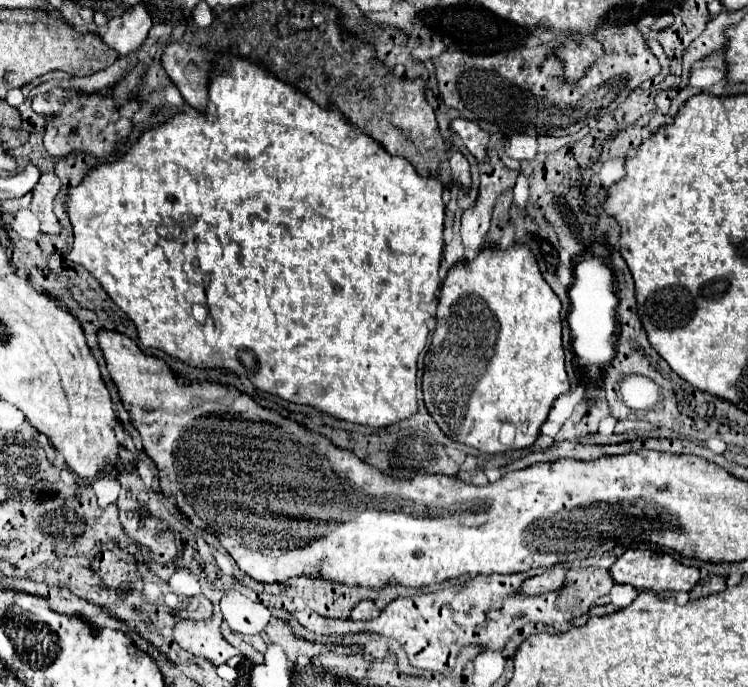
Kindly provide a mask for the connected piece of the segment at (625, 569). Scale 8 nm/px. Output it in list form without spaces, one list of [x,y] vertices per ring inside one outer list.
[[[627,550],[623,552],[609,570],[611,578],[617,584],[631,584],[637,590],[651,590],[651,592],[691,592],[691,588],[699,582],[699,570],[695,566],[685,566],[675,560],[671,554],[655,552],[655,550]]]

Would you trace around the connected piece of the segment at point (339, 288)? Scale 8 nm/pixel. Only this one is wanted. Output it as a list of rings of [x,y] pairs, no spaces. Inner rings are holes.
[[[221,54],[221,58],[217,58],[215,66],[217,68],[213,68],[211,74],[209,74],[209,102],[207,102],[205,110],[197,110],[197,108],[185,104],[185,108],[181,112],[177,112],[175,116],[167,118],[167,122],[145,130],[139,136],[139,140],[135,144],[131,144],[131,148],[119,160],[99,162],[97,166],[89,168],[87,174],[83,176],[83,180],[81,180],[81,184],[67,192],[67,198],[65,198],[63,206],[65,206],[65,212],[71,220],[73,234],[75,234],[75,242],[73,242],[71,252],[67,254],[67,260],[71,260],[75,264],[81,264],[85,270],[89,270],[101,282],[103,290],[113,298],[113,302],[135,322],[137,332],[139,332],[139,340],[145,348],[159,348],[159,350],[163,350],[163,352],[167,352],[175,358],[181,358],[189,364],[193,364],[193,366],[199,366],[199,368],[221,368],[221,370],[245,374],[259,390],[265,390],[265,392],[275,394],[275,396],[279,396],[283,400],[289,400],[289,402],[309,404],[309,406],[313,406],[321,412],[327,412],[327,414],[331,414],[335,418],[341,418],[341,420],[347,420],[347,422],[379,428],[379,426],[389,426],[389,424],[395,424],[399,420],[409,418],[411,414],[417,412],[417,380],[415,380],[415,374],[417,374],[417,356],[425,348],[425,342],[427,342],[427,336],[429,336],[429,328],[427,328],[427,320],[431,318],[429,304],[435,300],[439,284],[441,284],[441,280],[437,276],[437,270],[439,270],[441,252],[443,252],[443,216],[445,216],[445,204],[443,204],[443,198],[441,198],[443,182],[437,182],[437,178],[431,178],[431,176],[419,176],[415,172],[415,168],[405,158],[391,156],[389,152],[383,150],[383,146],[377,140],[363,134],[363,130],[357,130],[357,126],[351,126],[345,120],[345,116],[341,114],[341,110],[337,110],[337,106],[333,106],[333,104],[329,104],[327,108],[319,106],[307,94],[301,94],[301,90],[297,90],[297,88],[289,86],[287,82],[283,82],[281,78],[273,76],[261,64],[241,60],[239,56],[233,56],[233,54],[227,54],[227,56]],[[195,302],[203,304],[209,312],[209,318],[205,320],[205,324],[199,324],[193,317],[192,306]]]

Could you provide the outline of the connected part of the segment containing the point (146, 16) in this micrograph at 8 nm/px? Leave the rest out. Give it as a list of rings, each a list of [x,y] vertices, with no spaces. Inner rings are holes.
[[[143,2],[127,8],[121,18],[113,18],[107,22],[107,28],[103,28],[103,42],[113,46],[119,54],[129,54],[139,50],[143,40],[147,38],[147,32],[151,28],[151,14]]]

